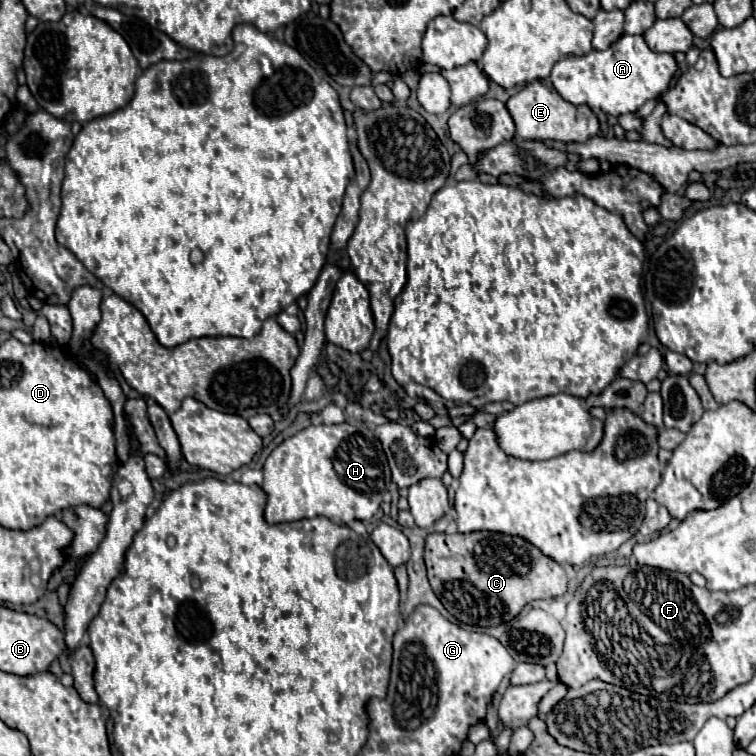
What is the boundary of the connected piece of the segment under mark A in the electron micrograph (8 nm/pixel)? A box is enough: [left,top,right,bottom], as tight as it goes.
[549,35,677,115]

